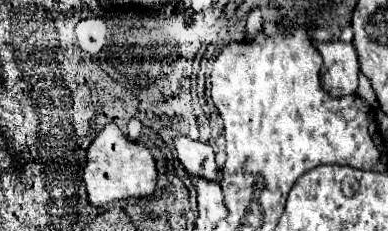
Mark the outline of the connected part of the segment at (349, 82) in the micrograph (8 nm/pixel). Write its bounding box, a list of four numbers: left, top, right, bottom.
[317,41,359,97]

